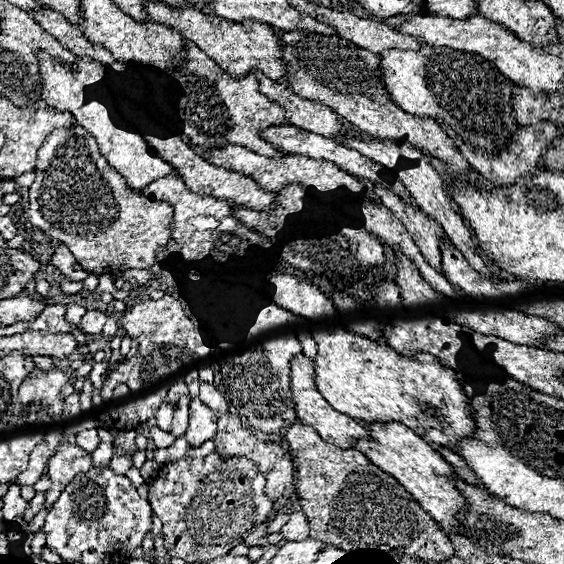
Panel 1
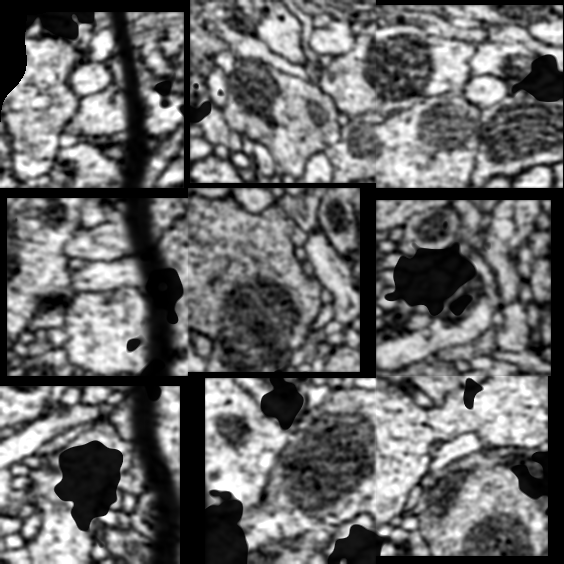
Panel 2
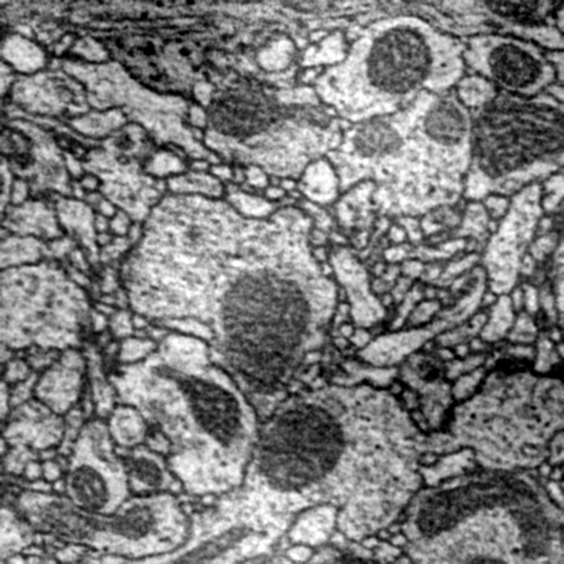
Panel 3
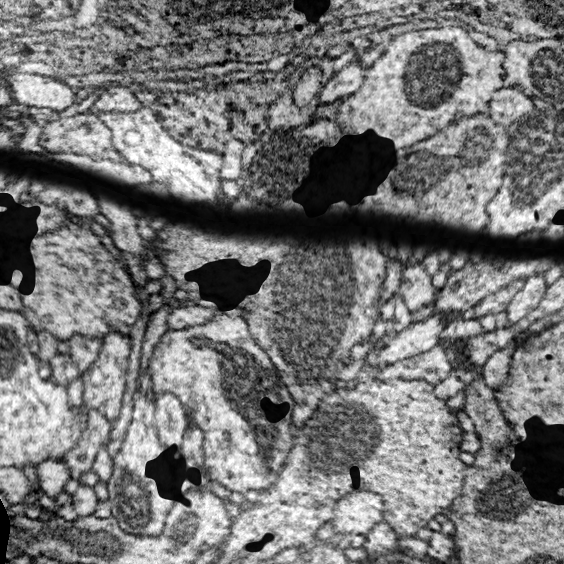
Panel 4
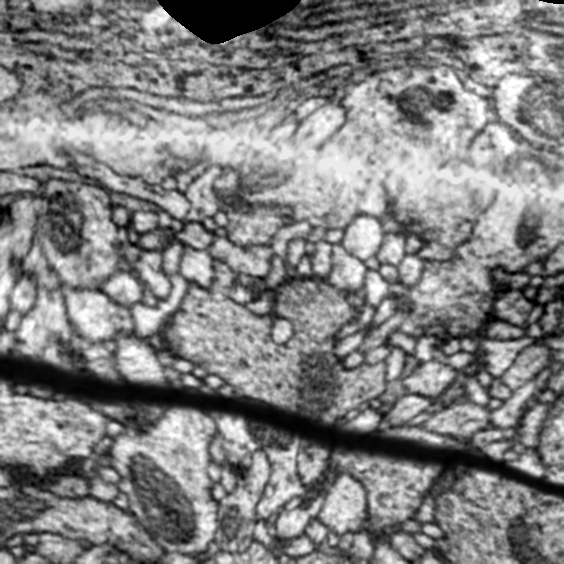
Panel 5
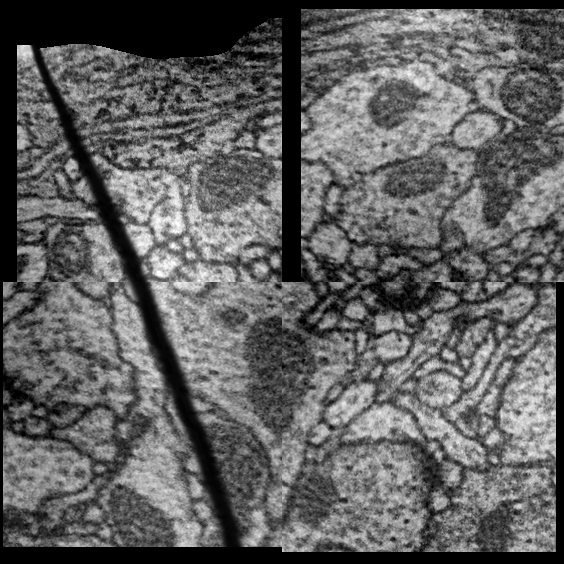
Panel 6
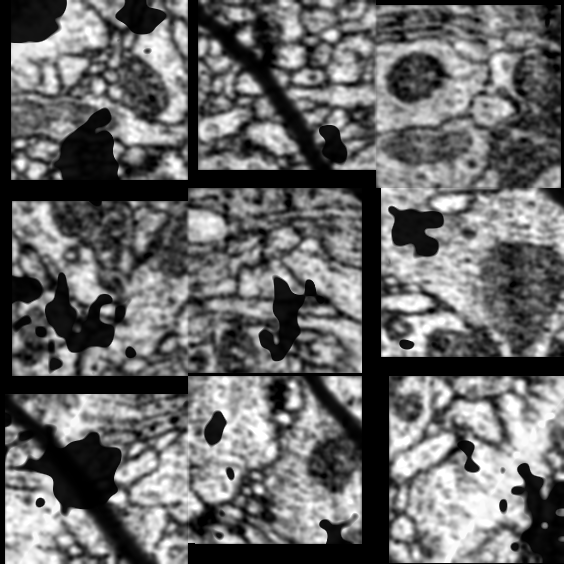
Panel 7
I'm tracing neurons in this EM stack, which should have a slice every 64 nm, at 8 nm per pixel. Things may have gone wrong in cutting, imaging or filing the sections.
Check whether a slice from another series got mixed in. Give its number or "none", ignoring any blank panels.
1

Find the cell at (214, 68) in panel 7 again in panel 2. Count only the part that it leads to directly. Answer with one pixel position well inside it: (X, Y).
(327, 316)

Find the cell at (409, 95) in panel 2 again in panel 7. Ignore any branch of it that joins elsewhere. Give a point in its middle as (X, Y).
(401, 85)

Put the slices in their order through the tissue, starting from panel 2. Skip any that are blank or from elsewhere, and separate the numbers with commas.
2, 3, 4, 7, 6, 5

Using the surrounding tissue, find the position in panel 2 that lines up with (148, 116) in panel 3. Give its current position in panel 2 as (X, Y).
(156, 122)

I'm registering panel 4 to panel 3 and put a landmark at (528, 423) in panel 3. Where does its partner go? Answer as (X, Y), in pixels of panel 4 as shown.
(562, 404)

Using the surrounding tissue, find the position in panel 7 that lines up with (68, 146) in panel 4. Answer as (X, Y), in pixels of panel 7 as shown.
(258, 291)

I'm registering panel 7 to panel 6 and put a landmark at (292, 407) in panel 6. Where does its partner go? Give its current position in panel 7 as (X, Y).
(541, 315)

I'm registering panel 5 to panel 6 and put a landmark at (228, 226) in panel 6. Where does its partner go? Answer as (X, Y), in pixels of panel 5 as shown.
(269, 208)

